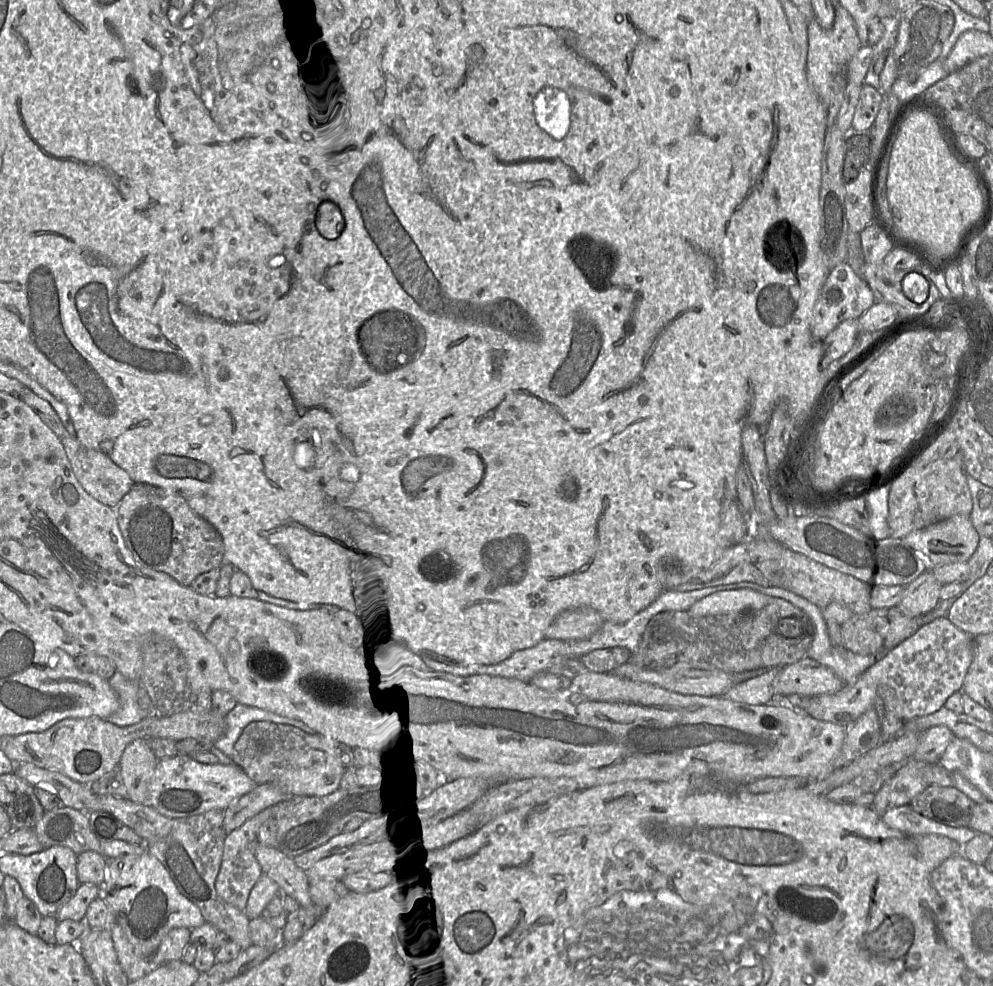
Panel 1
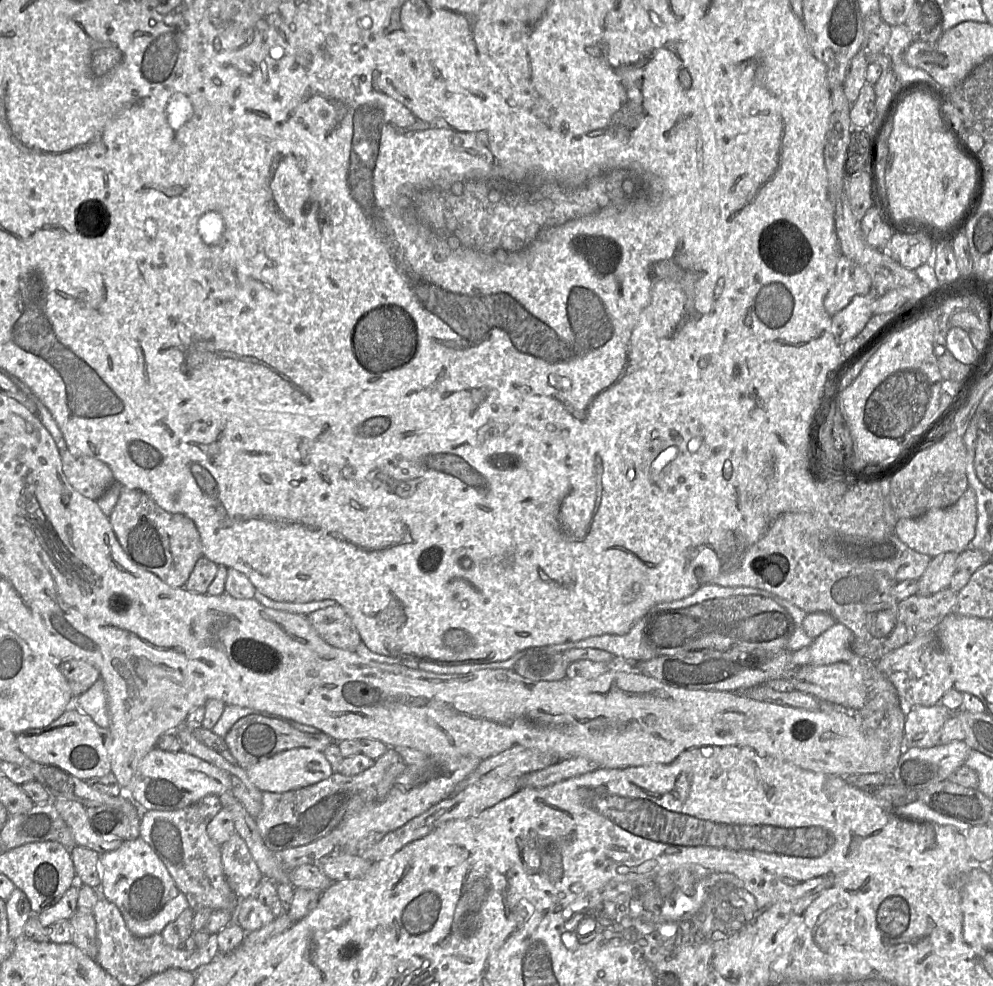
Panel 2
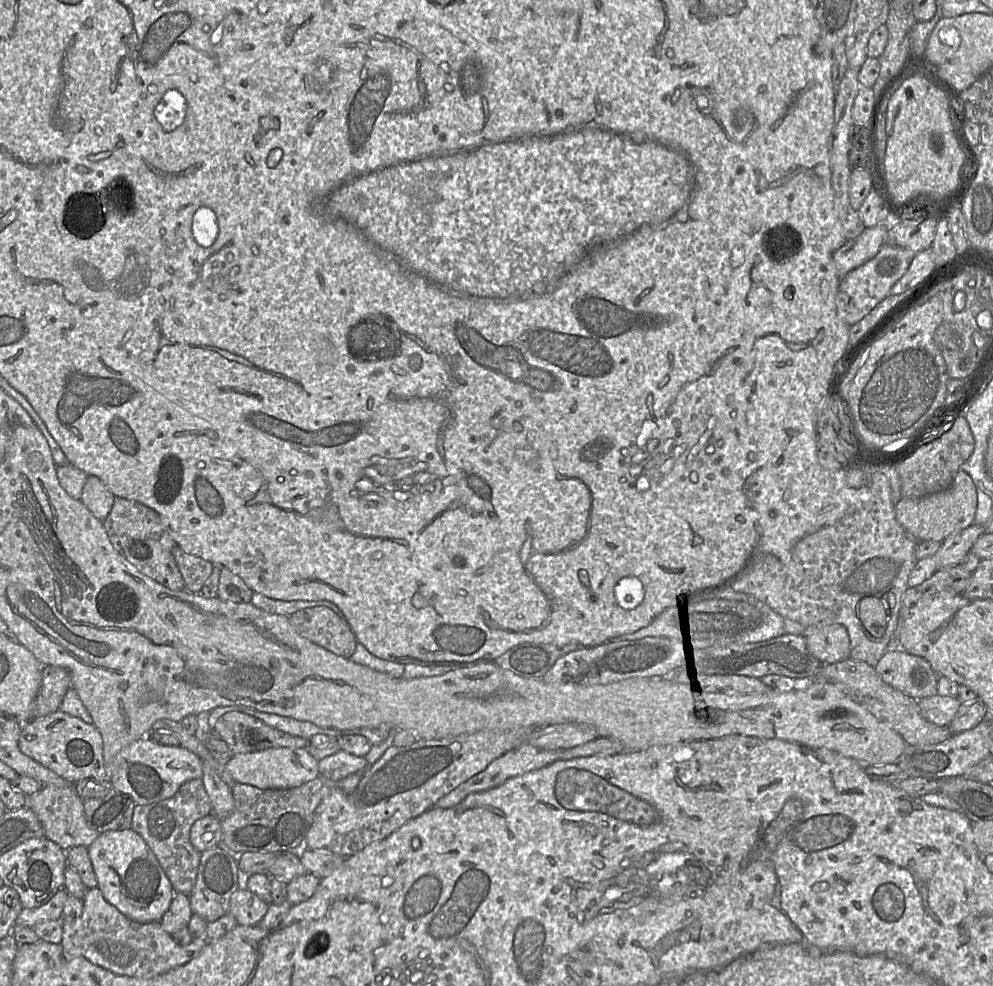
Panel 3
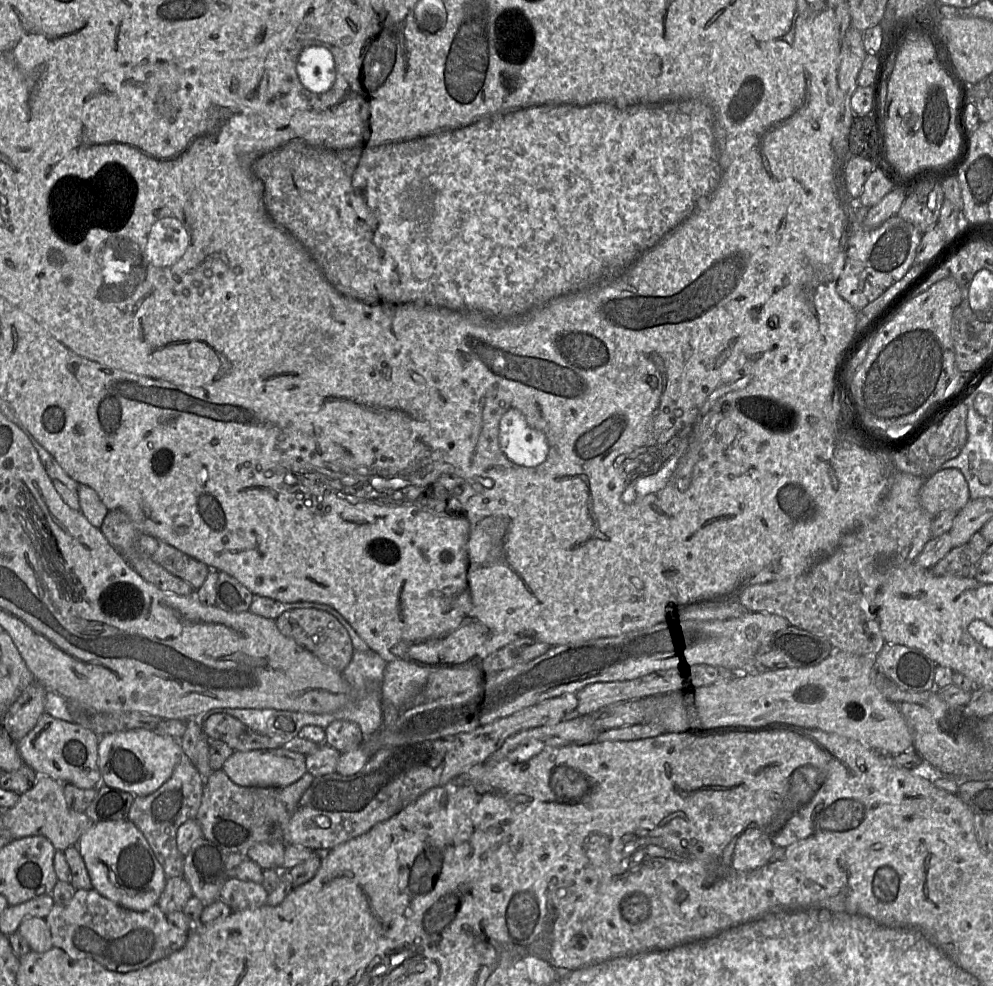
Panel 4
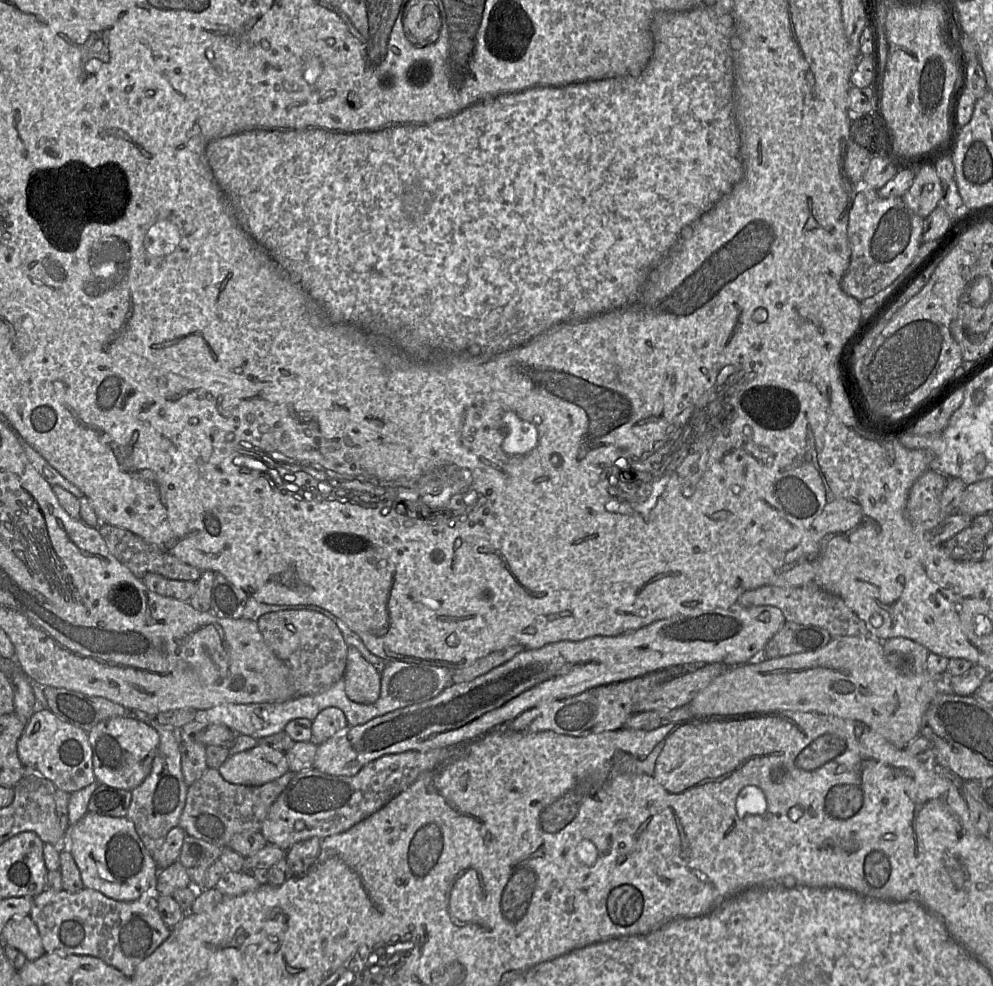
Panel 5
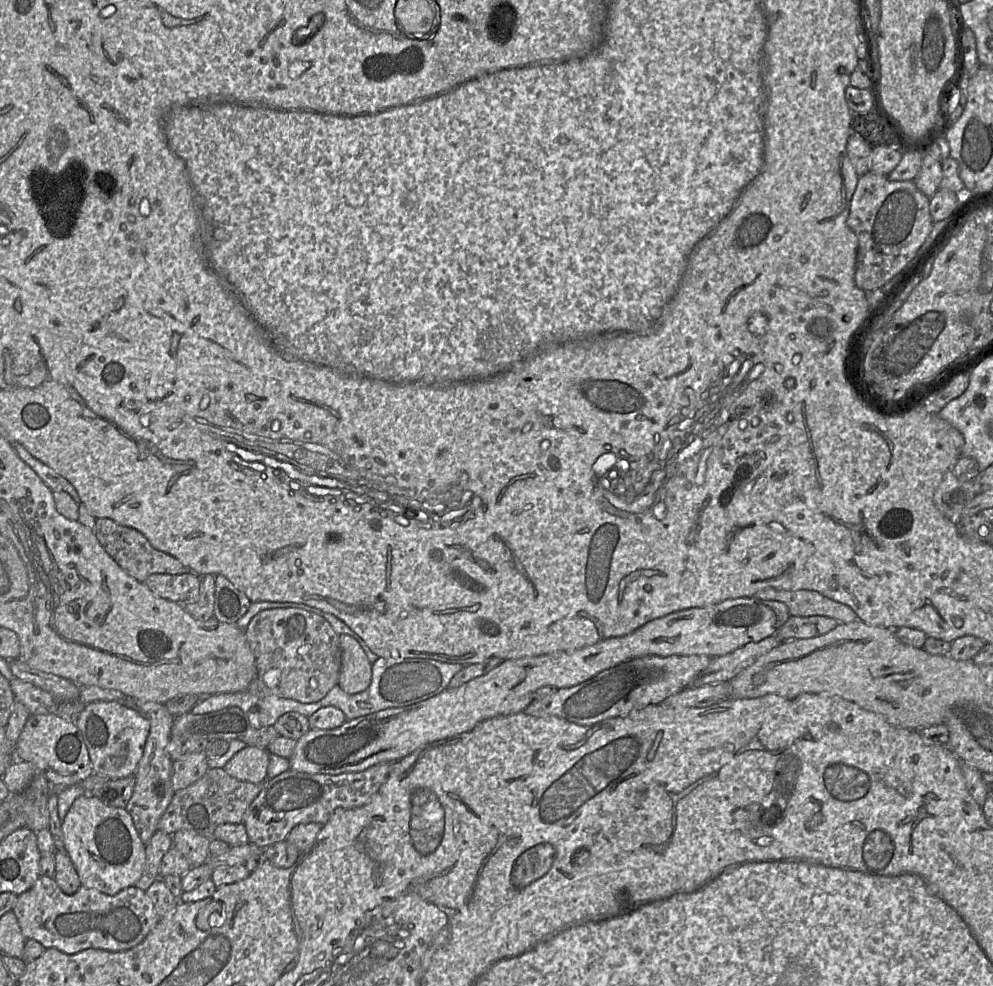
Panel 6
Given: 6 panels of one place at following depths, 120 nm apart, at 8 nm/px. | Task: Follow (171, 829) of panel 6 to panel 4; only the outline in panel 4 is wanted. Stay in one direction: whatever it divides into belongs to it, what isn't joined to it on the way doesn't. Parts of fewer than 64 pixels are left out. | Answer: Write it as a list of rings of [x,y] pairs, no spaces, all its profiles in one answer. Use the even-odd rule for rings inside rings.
[[[213,770],[204,782],[201,805],[195,817],[202,829],[203,838],[228,853],[241,854],[246,854],[257,843],[283,842],[291,817],[313,780],[314,776],[306,772],[297,782],[286,787],[249,787],[235,784],[223,770]]]

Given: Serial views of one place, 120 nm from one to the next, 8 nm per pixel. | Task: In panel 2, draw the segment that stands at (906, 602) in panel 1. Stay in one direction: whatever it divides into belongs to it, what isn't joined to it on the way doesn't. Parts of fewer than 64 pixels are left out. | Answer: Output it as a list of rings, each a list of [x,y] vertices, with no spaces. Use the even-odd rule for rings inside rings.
[[[945,552],[933,557],[919,578],[917,594],[929,596],[949,587],[956,572],[958,555],[956,552]]]

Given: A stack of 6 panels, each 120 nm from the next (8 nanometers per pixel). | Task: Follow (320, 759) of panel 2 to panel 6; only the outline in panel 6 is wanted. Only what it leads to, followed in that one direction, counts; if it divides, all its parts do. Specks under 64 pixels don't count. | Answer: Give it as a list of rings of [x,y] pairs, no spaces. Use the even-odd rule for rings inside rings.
[[[246,746],[227,762],[224,770],[238,780],[261,784],[267,779],[269,761],[267,748]]]

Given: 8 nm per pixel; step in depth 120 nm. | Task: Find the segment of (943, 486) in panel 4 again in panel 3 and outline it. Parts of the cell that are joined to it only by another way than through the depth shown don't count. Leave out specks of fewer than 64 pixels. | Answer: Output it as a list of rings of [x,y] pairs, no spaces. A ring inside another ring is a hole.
[[[959,470],[951,486],[943,491],[922,498],[902,497],[896,505],[896,518],[899,524],[914,539],[943,542],[950,535],[974,523],[977,509],[977,491],[972,478]]]

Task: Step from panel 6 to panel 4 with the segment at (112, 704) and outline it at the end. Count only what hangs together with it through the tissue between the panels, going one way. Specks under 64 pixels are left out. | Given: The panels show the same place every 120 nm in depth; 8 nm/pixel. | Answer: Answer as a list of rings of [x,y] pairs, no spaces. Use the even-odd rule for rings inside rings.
[[[133,729],[100,736],[98,767],[106,786],[146,796],[157,790],[172,775],[175,766],[186,756],[180,741],[154,730]]]

